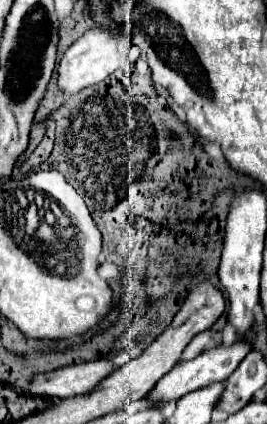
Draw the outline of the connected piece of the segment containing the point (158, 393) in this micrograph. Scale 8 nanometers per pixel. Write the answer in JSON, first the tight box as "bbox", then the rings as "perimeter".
{"bbox":[151,339,251,405],"perimeter":[[[237,339],[237,341],[231,343],[229,347],[217,343],[215,347],[211,347],[211,349],[203,351],[203,353],[199,353],[195,359],[177,363],[177,365],[155,385],[155,389],[151,391],[153,401],[155,401],[157,405],[165,405],[165,403],[171,403],[171,401],[179,401],[183,395],[187,395],[187,393],[191,393],[191,391],[197,391],[197,389],[201,389],[201,387],[205,387],[205,385],[209,385],[209,383],[225,381],[225,379],[237,369],[237,365],[245,359],[245,355],[247,355],[249,351],[251,351],[251,341],[247,341],[247,339],[245,339],[245,341]]]}

